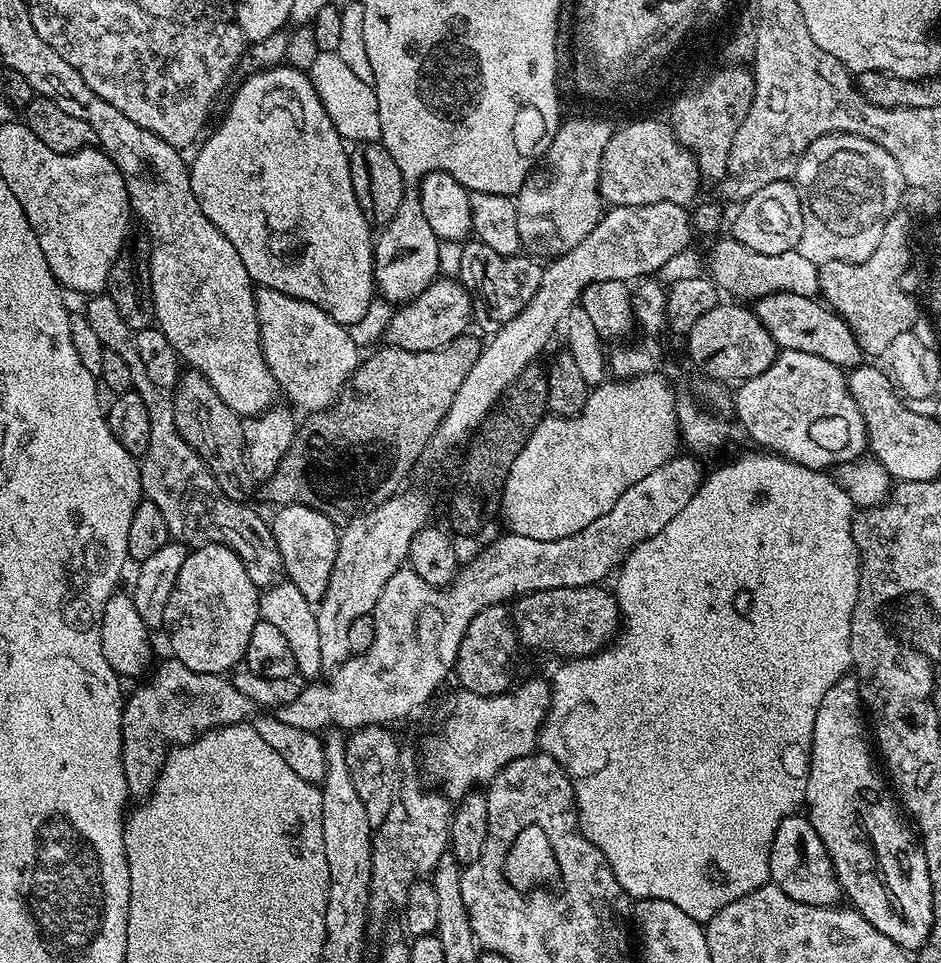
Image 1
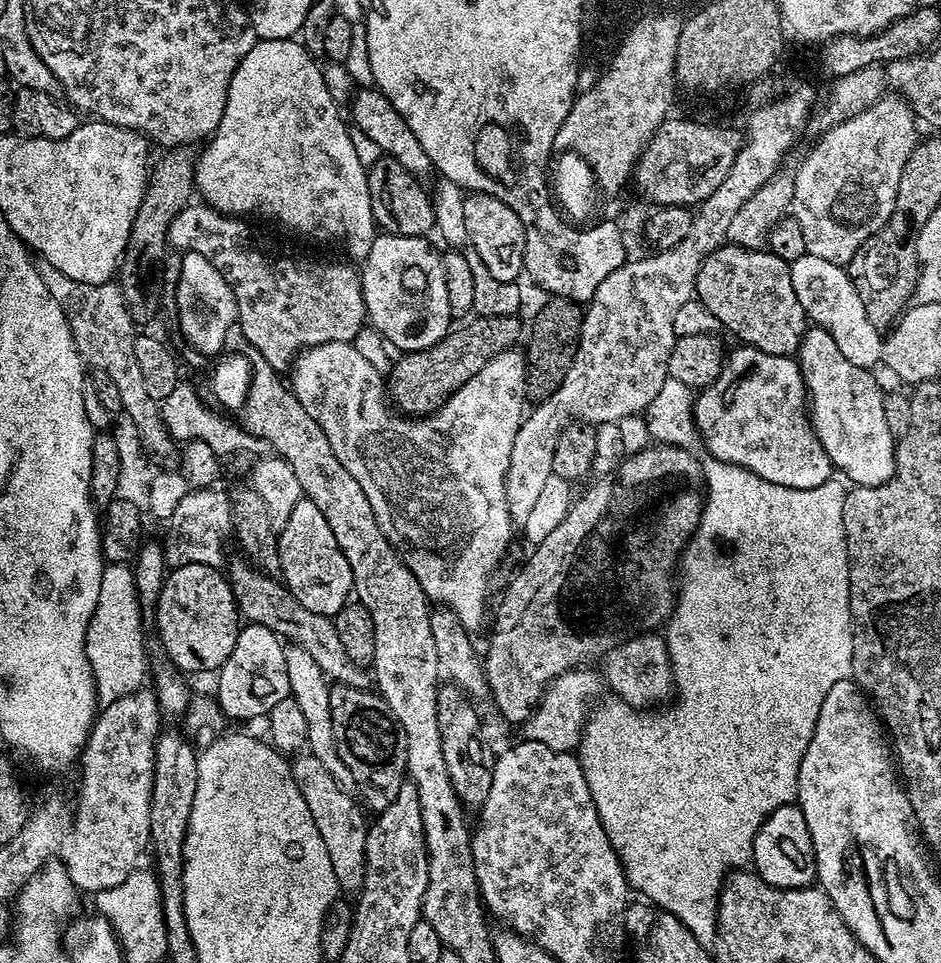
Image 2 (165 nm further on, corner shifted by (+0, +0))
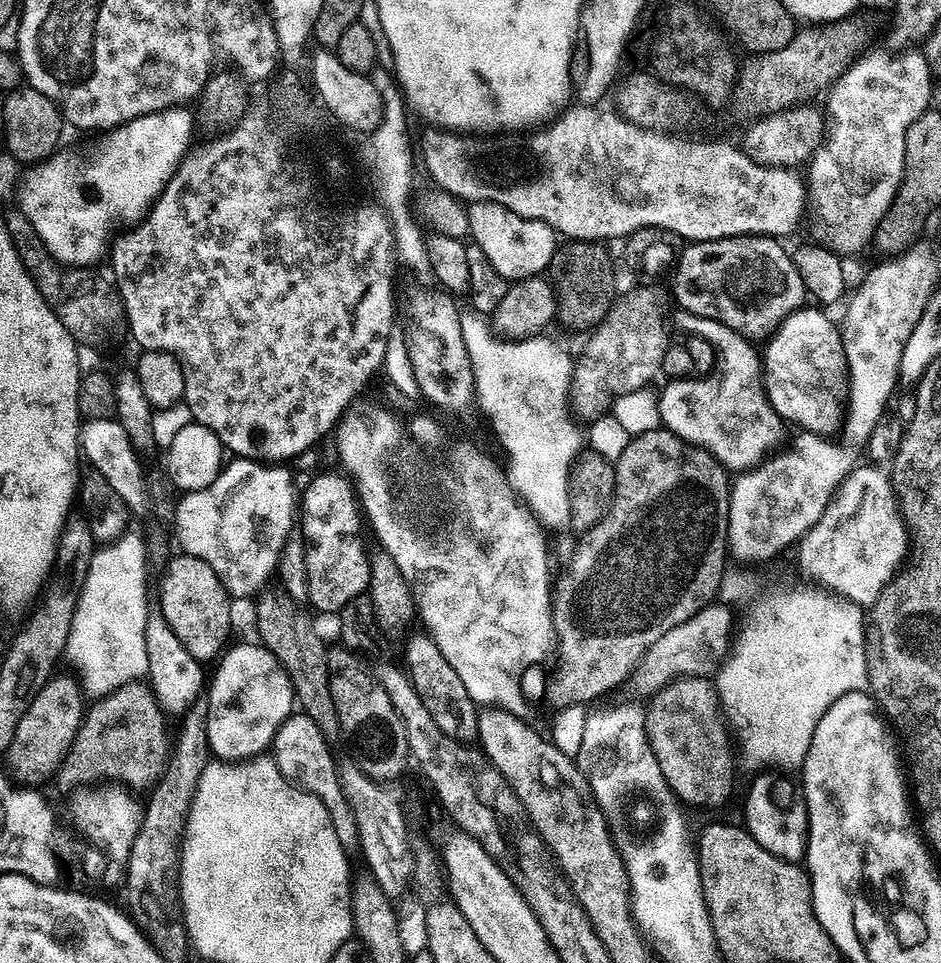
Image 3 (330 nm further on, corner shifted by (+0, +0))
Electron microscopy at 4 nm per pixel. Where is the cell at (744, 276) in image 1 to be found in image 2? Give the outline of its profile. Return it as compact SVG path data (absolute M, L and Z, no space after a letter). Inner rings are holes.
M808 253L791 261L789 268L795 293L798 295L798 300L802 302L802 308L809 321L819 328L824 328L834 338L838 350L854 366L866 370L875 369L874 366L878 366L882 361L885 339L870 318L866 318L866 308L847 269L843 265L827 262L826 258Z

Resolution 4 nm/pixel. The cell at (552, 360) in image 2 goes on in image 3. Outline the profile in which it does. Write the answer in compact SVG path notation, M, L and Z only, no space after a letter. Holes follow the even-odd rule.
M568 240L561 243L552 256L546 276L556 299L556 320L562 327L587 329L593 322L600 321L611 307L614 299L612 256L604 248L607 247L600 242Z

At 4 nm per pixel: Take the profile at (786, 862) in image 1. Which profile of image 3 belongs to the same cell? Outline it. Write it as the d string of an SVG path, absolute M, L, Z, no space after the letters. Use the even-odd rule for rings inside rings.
M764 770L752 780L748 788L748 797L744 800L743 827L762 846L762 850L770 850L780 860L789 860L791 864L800 864L808 855L808 807L804 801L803 791L792 780L787 780L787 775L776 770Z

